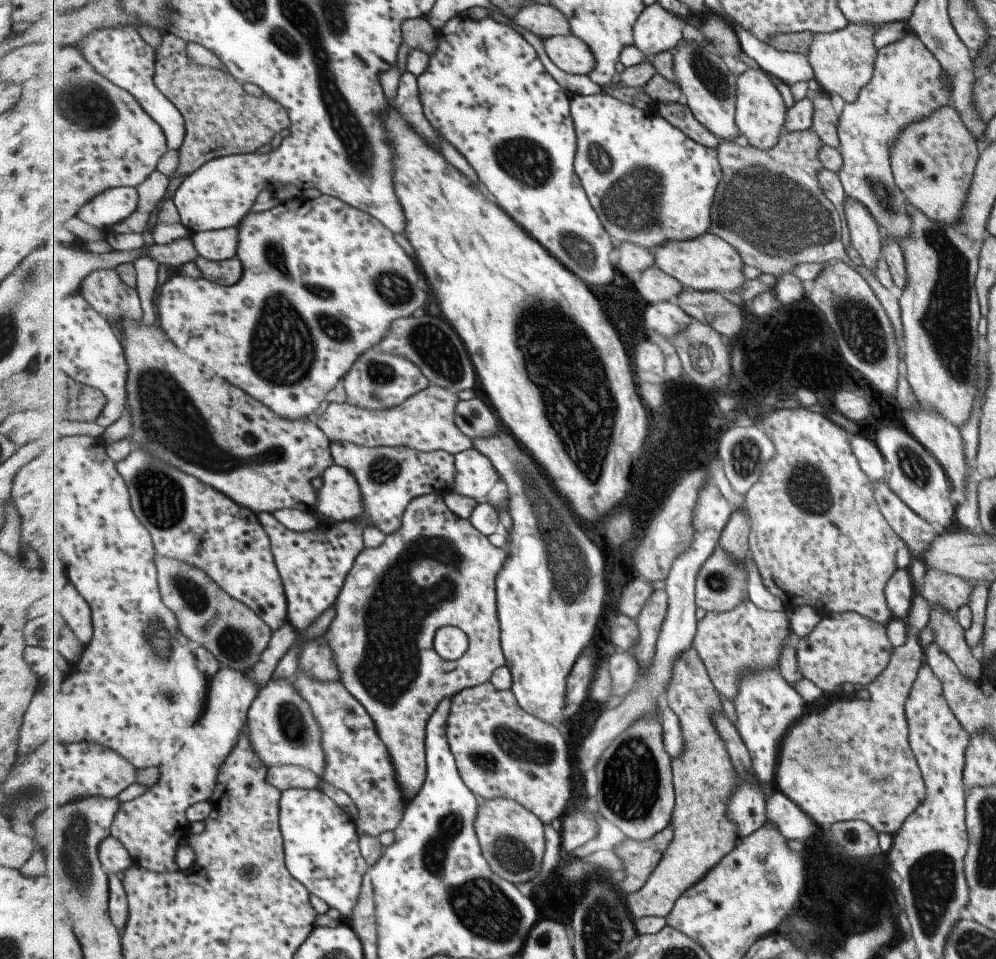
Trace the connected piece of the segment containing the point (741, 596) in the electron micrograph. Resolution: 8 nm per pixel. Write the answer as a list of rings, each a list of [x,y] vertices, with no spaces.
[[[719,544],[717,550],[713,552],[713,556],[709,557],[703,564],[703,568],[699,571],[696,578],[696,604],[708,612],[731,612],[735,608],[739,608],[741,604],[745,604],[745,600],[749,599],[747,594],[747,558],[739,564],[731,554],[727,554],[727,550]]]

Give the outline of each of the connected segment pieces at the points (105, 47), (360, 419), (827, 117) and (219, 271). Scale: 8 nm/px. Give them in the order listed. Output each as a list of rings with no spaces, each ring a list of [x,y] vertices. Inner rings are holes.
[[[133,26],[97,30],[95,34],[89,34],[81,42],[77,42],[76,46],[99,74],[131,92],[143,106],[143,110],[147,110],[147,114],[151,114],[155,122],[159,122],[159,126],[166,132],[168,150],[179,151],[186,141],[186,116],[156,85],[158,50],[149,46]]]
[[[430,384],[401,406],[389,410],[367,410],[349,402],[332,402],[316,423],[331,441],[349,441],[366,447],[409,446],[423,452],[445,450],[456,455],[473,449],[473,439],[461,432],[455,422],[460,400],[458,393]]]
[[[812,94],[811,106],[813,106],[811,130],[818,134],[823,145],[838,149],[841,144],[837,134],[839,117],[833,110],[829,95]]]
[[[199,255],[194,263],[203,272],[205,280],[222,286],[237,284],[244,273],[242,260],[238,256],[224,261],[213,261]]]

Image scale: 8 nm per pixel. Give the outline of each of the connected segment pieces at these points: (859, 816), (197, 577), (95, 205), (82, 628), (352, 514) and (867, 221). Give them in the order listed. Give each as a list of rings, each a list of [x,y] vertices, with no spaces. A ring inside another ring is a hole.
[[[919,593],[911,598],[909,614],[905,620],[905,642],[893,647],[885,670],[867,686],[869,698],[849,698],[831,702],[821,712],[811,712],[795,724],[782,742],[782,757],[778,762],[775,785],[799,808],[803,808],[819,828],[828,828],[836,822],[861,820],[867,822],[875,832],[895,834],[903,820],[911,814],[925,798],[925,787],[915,756],[909,748],[904,704],[911,685],[923,666],[924,654],[919,646],[919,633],[929,620],[931,604]]]
[[[158,553],[155,562],[158,565],[163,602],[178,615],[179,626],[191,642],[215,654],[223,667],[242,673],[261,662],[263,652],[269,648],[271,638],[274,637],[274,630],[262,616],[239,599],[233,598],[199,566],[191,566],[189,562],[181,562],[175,558],[165,558]]]
[[[113,187],[92,198],[76,219],[103,231],[127,220],[138,209],[139,195],[136,187]]]
[[[69,580],[67,586],[62,590],[62,594],[59,597],[61,601],[60,615],[65,618],[65,622],[73,628],[73,632],[77,634],[77,638],[81,640],[83,644],[83,652],[85,648],[91,644],[91,640],[94,637],[94,619],[92,618],[92,608],[89,606],[86,598],[83,598],[82,594],[79,594],[79,590],[73,586],[73,583]]]
[[[333,465],[322,476],[316,514],[330,522],[355,522],[367,514],[366,499],[355,475],[347,467]]]
[[[846,198],[843,202],[843,213],[849,232],[849,245],[857,251],[863,266],[873,274],[875,264],[882,256],[878,226],[867,214],[863,204],[859,204],[857,200]]]

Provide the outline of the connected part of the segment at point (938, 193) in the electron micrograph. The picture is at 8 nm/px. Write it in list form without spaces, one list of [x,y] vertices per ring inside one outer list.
[[[952,105],[941,106],[935,112],[931,112],[929,116],[903,126],[897,140],[892,141],[891,148],[889,148],[892,176],[897,188],[901,190],[911,208],[919,210],[923,216],[927,216],[933,222],[953,226],[959,222],[963,200],[967,196],[967,188],[973,178],[979,148],[980,146],[974,142],[969,130],[963,126],[959,114],[953,110]]]

